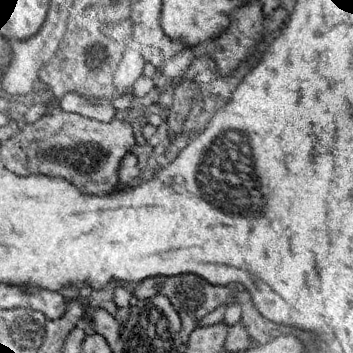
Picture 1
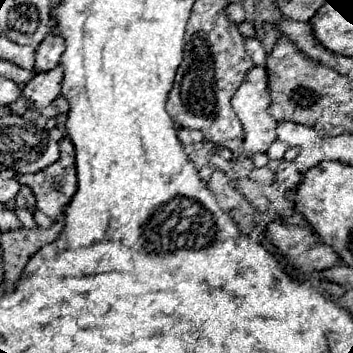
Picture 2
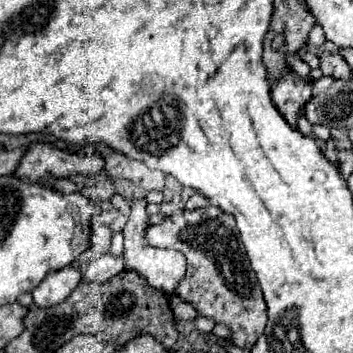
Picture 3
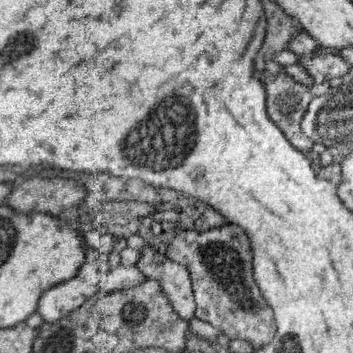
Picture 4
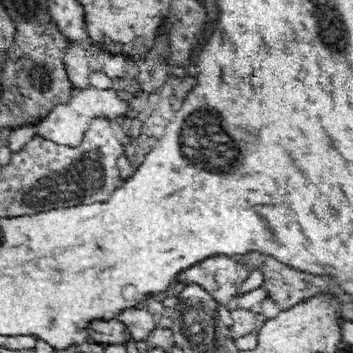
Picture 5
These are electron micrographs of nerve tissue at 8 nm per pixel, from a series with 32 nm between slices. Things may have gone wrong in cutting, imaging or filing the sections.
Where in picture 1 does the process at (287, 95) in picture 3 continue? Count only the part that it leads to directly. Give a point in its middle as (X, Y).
(192, 298)

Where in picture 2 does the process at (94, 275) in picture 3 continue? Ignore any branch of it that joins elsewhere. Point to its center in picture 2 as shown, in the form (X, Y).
(294, 134)

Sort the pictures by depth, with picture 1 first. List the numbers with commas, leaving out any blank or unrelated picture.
1, 4, 2, 5, 3

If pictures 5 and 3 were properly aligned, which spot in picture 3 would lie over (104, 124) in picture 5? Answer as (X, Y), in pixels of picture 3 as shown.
(159, 230)

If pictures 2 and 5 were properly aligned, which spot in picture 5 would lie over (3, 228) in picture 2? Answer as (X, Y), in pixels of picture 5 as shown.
(281, 304)

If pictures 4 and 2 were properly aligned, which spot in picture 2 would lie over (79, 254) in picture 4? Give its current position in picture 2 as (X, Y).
(313, 177)

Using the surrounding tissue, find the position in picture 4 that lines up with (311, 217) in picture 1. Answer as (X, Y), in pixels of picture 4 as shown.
(154, 43)

